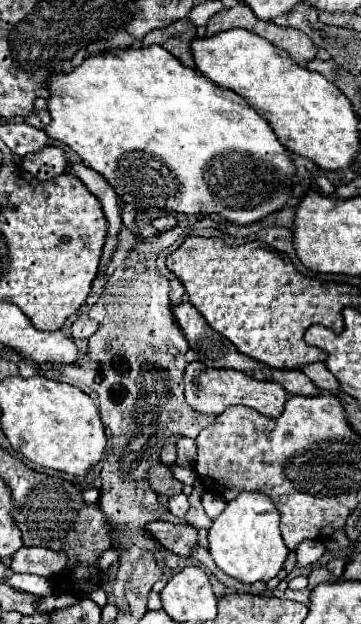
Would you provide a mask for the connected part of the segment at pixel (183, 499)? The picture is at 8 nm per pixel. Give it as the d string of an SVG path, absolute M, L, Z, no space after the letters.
M177 494L173 498L169 498L169 512L177 518L183 518L189 510L189 500L185 494Z

